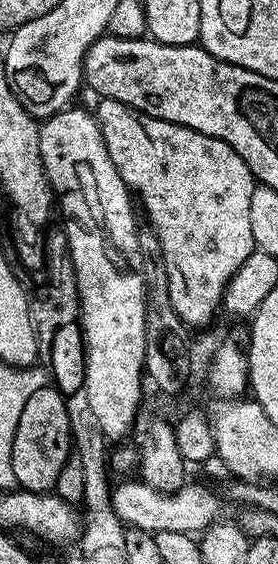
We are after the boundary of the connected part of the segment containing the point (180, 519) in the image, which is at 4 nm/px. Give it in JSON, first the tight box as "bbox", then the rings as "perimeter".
{"bbox":[112,480,220,535],"perimeter":[[[124,480],[112,491],[112,507],[125,527],[144,529],[150,534],[158,532],[182,532],[195,535],[205,531],[217,521],[220,514],[220,498],[211,490],[211,485],[199,486],[198,483],[189,481],[176,494],[158,492],[150,488],[150,484],[139,480]]]}

